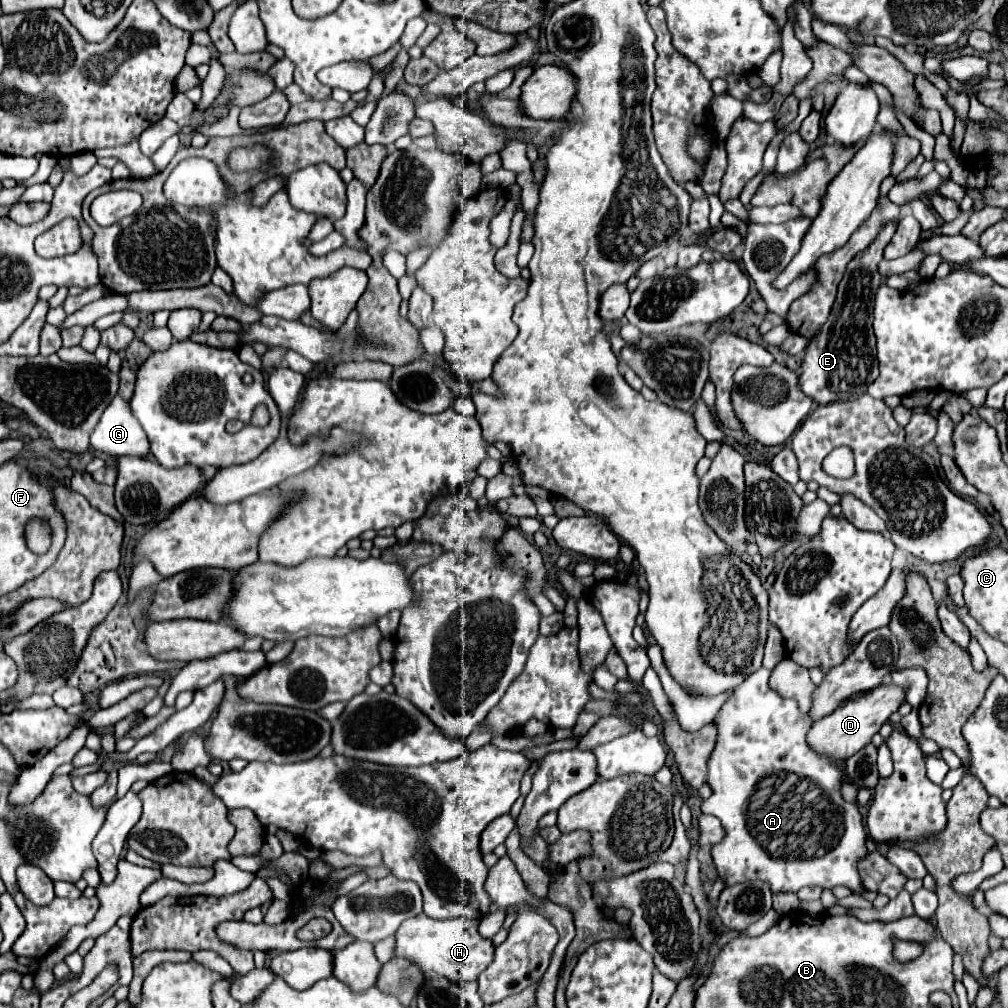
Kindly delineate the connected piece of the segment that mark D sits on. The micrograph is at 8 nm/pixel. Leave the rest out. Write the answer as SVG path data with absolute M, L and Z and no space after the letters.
M895 683L879 685L877 689L871 689L867 693L853 695L849 701L841 703L831 715L819 719L811 731L807 733L807 741L811 747L815 747L817 753L829 757L831 761L845 761L859 749L863 749L867 743L871 743L871 737L879 733L881 725L889 721L891 713L897 713L899 707L905 703L907 689Z

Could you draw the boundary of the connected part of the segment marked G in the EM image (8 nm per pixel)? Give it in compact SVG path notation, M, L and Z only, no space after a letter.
M115 397L103 411L97 427L91 433L89 445L97 455L149 455L149 441L141 425L135 421L129 403L121 397Z

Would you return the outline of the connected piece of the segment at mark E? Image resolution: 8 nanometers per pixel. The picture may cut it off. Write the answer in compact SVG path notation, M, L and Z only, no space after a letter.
M887 223L877 239L863 251L853 257L847 265L847 273L839 283L839 293L833 303L831 315L825 325L819 329L815 337L809 339L805 347L799 387L805 395L809 395L819 405L827 405L833 401L843 401L851 397L859 397L867 391L867 387L879 377L879 359L875 349L875 335L871 329L873 323L873 299L881 283L881 275L877 273L877 263L883 257L885 245L895 235L897 223Z

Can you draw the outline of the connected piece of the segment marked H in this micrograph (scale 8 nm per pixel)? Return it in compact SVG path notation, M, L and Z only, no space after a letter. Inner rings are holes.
M421 913L419 917L407 919L399 927L395 941L395 957L409 959L425 973L435 971L437 975L443 975L449 981L457 981L457 983L475 981L477 975L491 963L495 949L493 941L483 937L477 927L479 927L477 919L463 919L463 917L431 919L425 913ZM431 955L437 955L437 959L433 961Z

